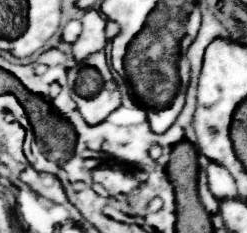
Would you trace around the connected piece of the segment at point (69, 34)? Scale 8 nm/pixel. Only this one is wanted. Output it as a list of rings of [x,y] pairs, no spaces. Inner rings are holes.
[[[69,21],[63,29],[63,41],[67,43],[75,43],[81,35],[81,21]]]

